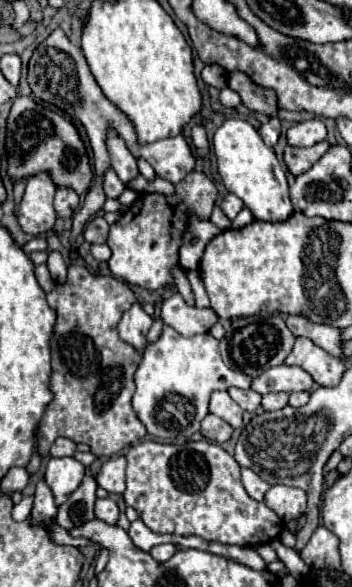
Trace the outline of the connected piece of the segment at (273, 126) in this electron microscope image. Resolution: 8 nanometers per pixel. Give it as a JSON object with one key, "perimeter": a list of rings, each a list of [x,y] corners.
{"perimeter":[[[269,118],[265,124],[261,124],[261,128],[257,130],[259,136],[263,138],[263,142],[267,146],[275,146],[277,140],[279,140],[279,132],[281,132],[281,124],[279,124],[279,118]]]}

